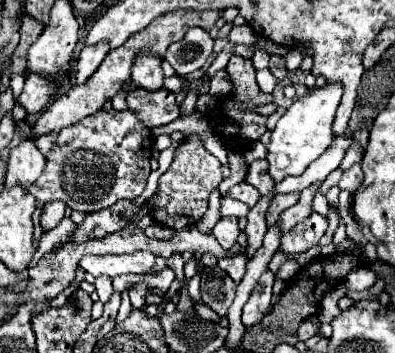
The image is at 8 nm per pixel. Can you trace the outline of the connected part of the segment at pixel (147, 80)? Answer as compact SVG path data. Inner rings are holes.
M139 55L131 67L131 79L137 87L147 91L157 91L163 87L163 71L161 71L161 59L155 59L155 55Z

